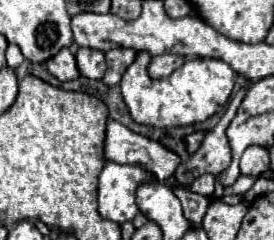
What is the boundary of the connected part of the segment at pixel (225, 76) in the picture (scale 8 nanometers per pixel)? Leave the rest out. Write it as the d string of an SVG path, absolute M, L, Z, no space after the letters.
M138 52L136 62L126 70L126 74L120 80L124 102L128 104L132 118L140 124L148 124L156 128L200 124L206 118L214 116L228 102L232 94L234 70L224 60L192 59L162 80L152 80L148 76L146 70L148 60L150 60L148 52Z

